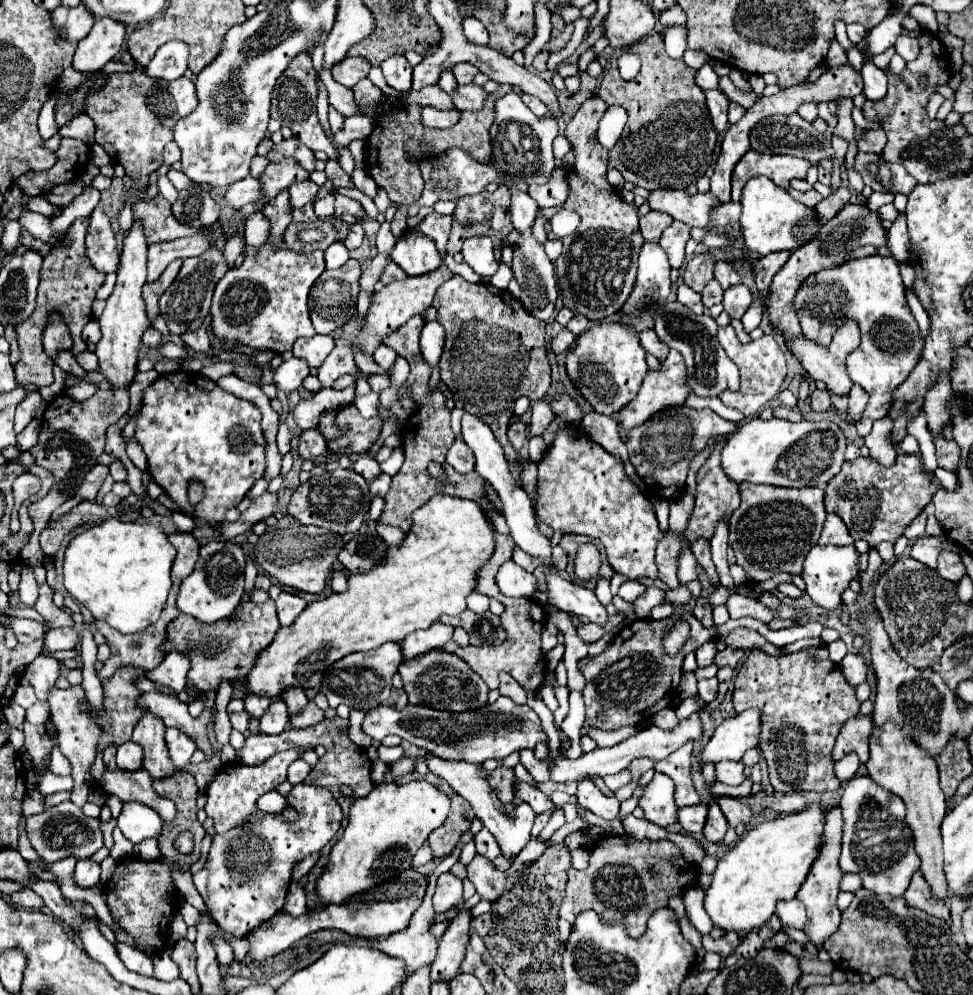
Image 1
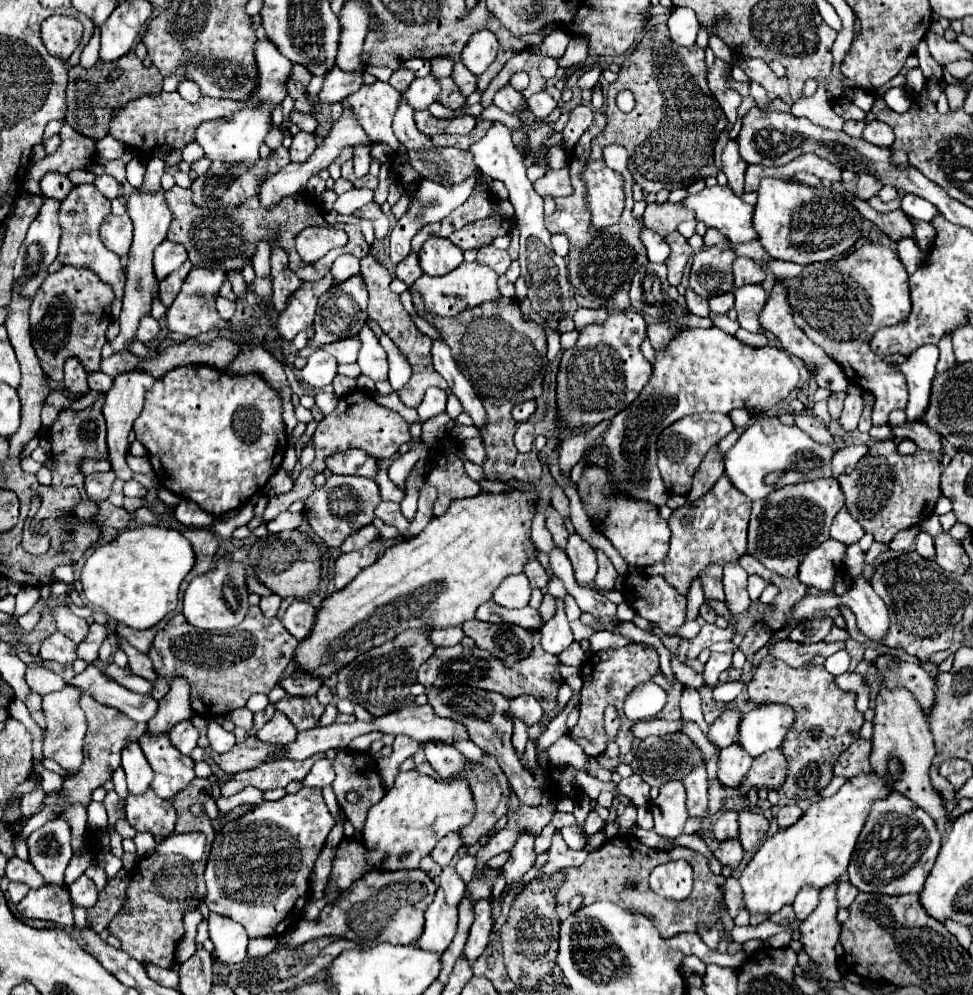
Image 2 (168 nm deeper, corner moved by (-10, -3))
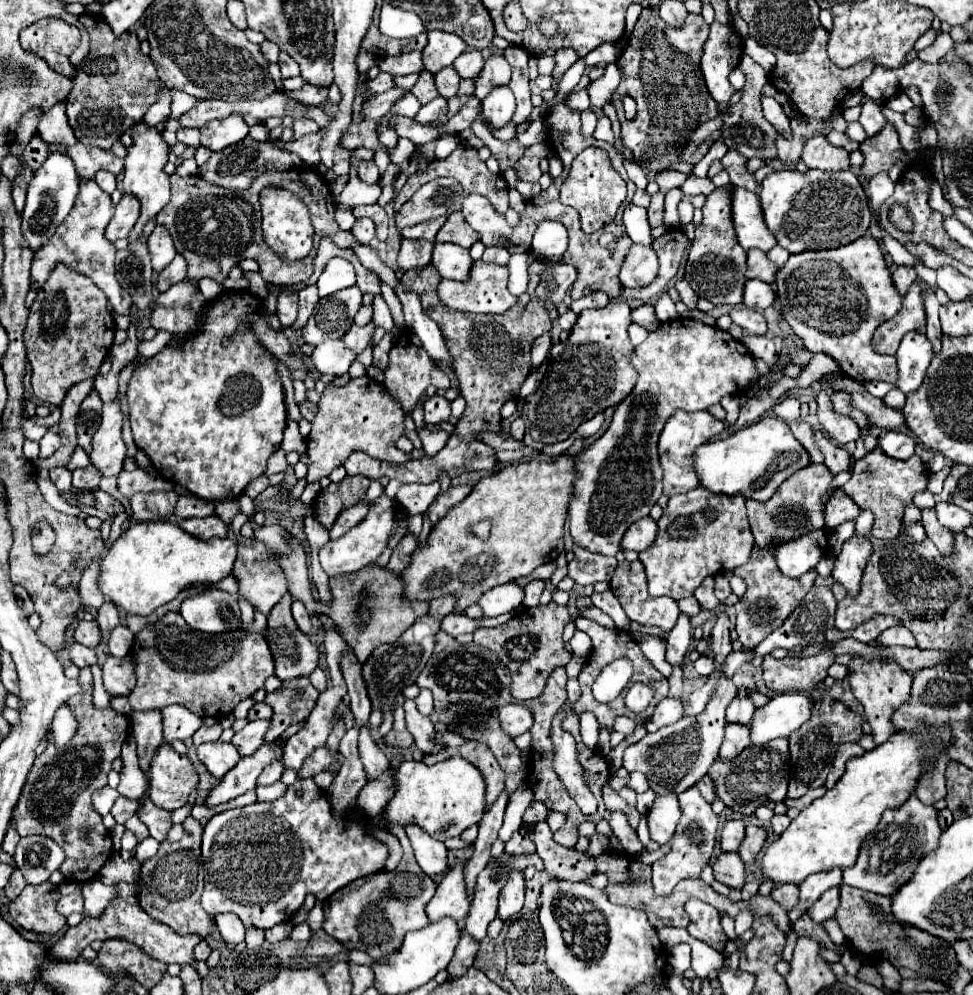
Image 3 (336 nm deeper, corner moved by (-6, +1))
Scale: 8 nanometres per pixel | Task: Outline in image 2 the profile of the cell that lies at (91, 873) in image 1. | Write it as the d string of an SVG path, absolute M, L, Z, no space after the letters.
M86 875L78 877L72 885L68 885L68 893L70 893L70 901L74 907L94 907L96 899L98 899L98 889L94 885L92 879L88 879Z

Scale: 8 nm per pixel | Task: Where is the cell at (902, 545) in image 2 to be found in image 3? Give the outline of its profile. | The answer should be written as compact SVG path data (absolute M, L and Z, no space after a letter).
M916 505L906 507L904 517L902 517L902 525L900 525L900 535L906 533L906 525L912 525L912 523L916 523L916 521L920 521L920 509L918 509Z

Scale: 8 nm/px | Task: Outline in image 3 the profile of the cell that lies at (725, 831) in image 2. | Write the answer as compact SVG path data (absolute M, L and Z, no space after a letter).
M730 819L726 821L722 833L720 833L720 847L722 851L736 851L738 845L744 839L744 821L742 819Z

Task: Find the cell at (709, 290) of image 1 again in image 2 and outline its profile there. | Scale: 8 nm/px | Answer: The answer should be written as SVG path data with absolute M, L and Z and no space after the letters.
M726 293L726 295L718 295L718 297L710 297L708 305L710 305L712 315L724 315L734 307L734 295Z

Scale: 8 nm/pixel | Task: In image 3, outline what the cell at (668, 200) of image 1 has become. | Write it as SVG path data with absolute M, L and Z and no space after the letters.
M740 187L730 189L730 205L732 205L732 223L738 237L738 243L748 249L768 251L772 249L774 235L768 231L766 223L762 223L762 207L758 207L758 195Z

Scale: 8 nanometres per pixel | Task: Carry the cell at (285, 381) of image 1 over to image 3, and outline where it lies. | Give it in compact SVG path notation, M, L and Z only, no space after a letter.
M336 339L336 341L324 341L318 347L314 347L310 361L320 375L338 377L348 371L354 357L356 357L354 351L346 349L344 343L340 339Z

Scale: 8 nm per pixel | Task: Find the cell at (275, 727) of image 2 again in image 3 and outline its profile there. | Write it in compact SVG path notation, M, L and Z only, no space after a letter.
M262 719L262 721L252 721L248 723L242 731L238 731L232 737L232 743L238 747L238 751L248 757L252 755L262 743L264 743L264 735L270 729L270 719Z

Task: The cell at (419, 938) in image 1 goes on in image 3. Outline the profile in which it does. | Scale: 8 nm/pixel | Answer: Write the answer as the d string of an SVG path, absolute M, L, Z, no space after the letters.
M458 863L452 871L444 875L442 883L436 889L436 895L426 905L426 915L430 923L438 923L446 917L460 921L468 915L470 899L466 895L466 885L462 879L462 867L464 863Z

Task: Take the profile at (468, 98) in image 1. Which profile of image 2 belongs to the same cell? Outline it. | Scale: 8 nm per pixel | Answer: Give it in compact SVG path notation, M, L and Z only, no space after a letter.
M444 77L444 79L438 79L440 83L440 95L436 97L438 103L442 103L444 107L450 107L450 109L458 109L464 105L464 95L458 91L456 83L450 79L450 77Z

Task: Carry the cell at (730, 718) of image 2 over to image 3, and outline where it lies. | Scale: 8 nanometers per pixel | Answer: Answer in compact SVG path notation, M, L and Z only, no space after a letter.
M742 687L738 691L738 695L734 697L734 701L726 709L726 723L742 723L742 725L746 725L746 723L750 723L754 709L756 707L752 705L752 701L746 695L746 689Z

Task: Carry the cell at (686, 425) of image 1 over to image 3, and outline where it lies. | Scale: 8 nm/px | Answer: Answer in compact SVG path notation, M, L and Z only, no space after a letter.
M676 411L676 415L672 415L662 433L660 433L660 441L658 441L658 453L660 453L660 465L664 471L664 493L668 497L676 495L676 493L688 493L692 489L696 489L698 483L698 475L696 469L692 465L694 461L694 451L698 445L702 445L706 439L710 439L712 435L720 433L726 425L718 419L714 419L708 411Z

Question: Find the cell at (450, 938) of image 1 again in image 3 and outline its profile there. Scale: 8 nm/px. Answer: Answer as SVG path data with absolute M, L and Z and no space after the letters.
M502 853L498 859L492 859L486 869L478 875L474 899L470 905L470 913L466 917L464 931L474 939L482 941L486 937L486 929L490 921L496 917L498 909L498 893L506 883L506 875L514 869L526 869L528 865L534 865L538 869L542 861L538 855L532 857L514 857Z

